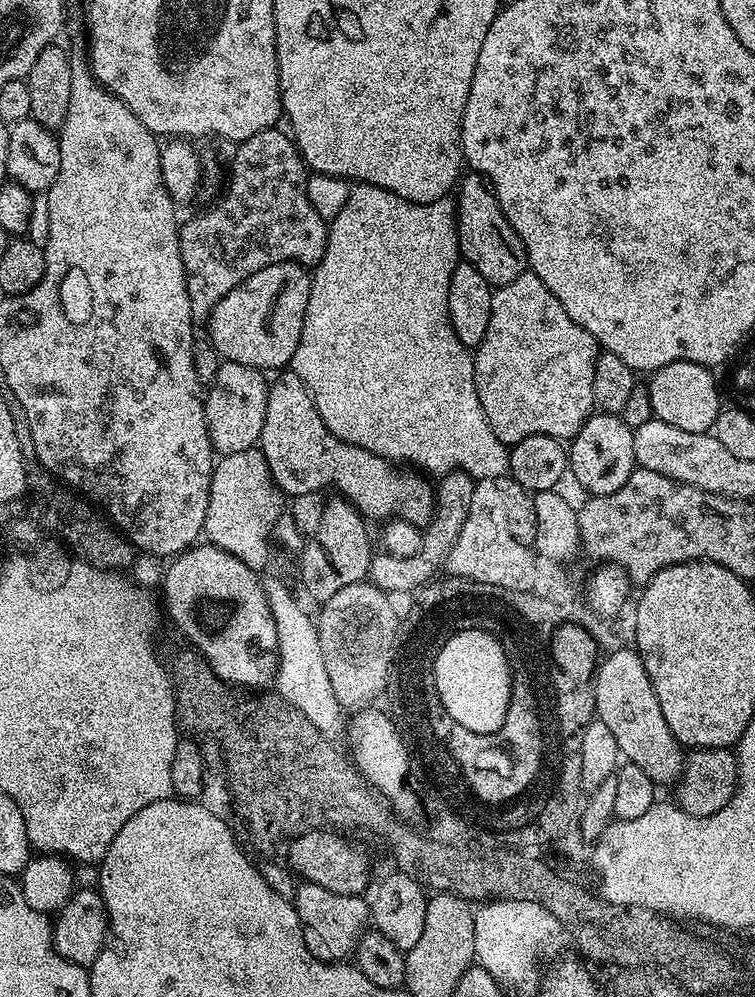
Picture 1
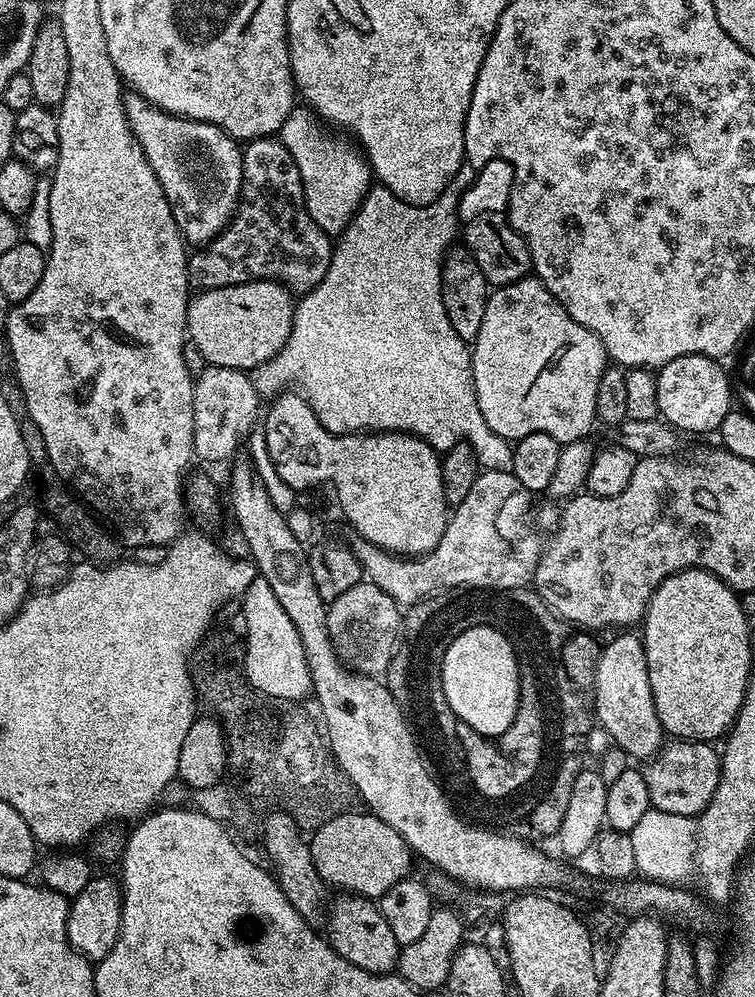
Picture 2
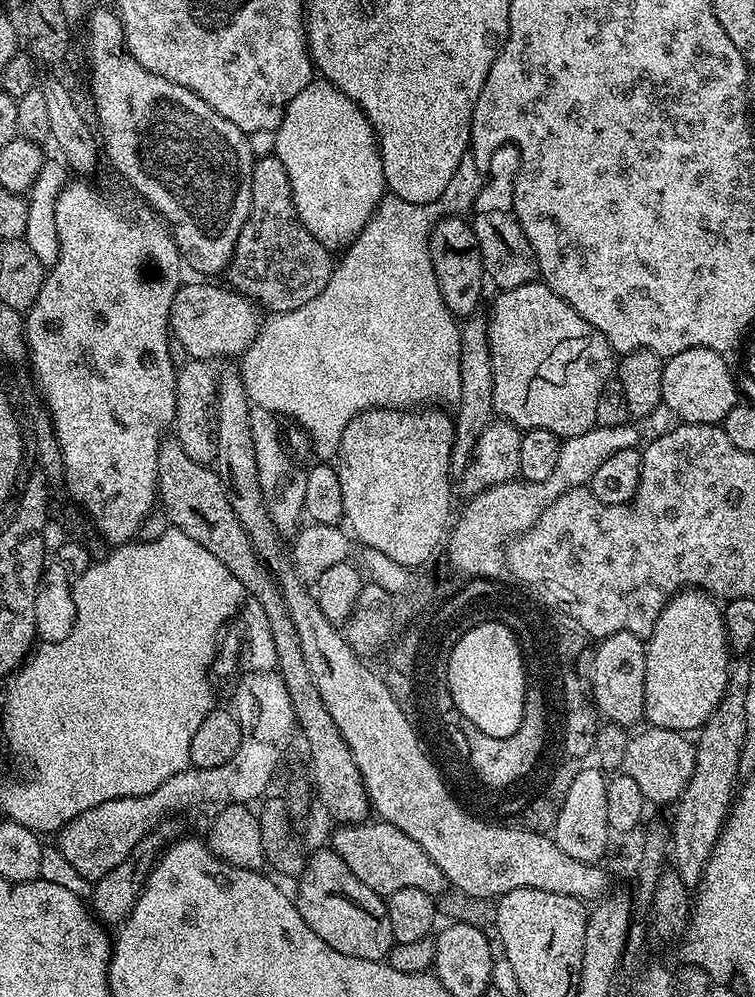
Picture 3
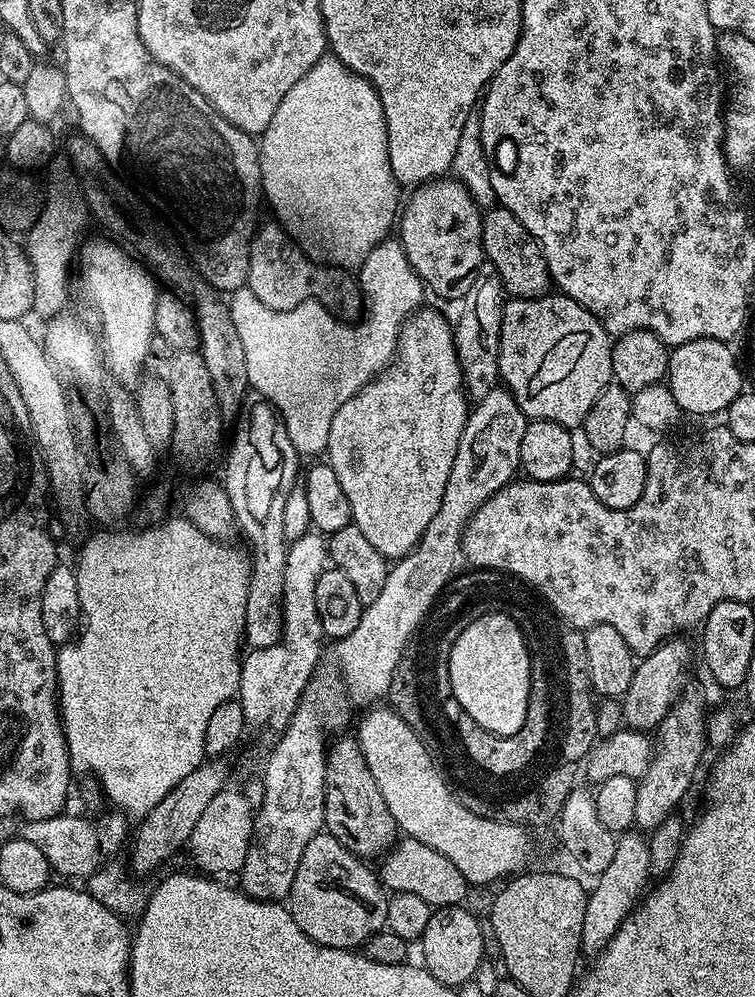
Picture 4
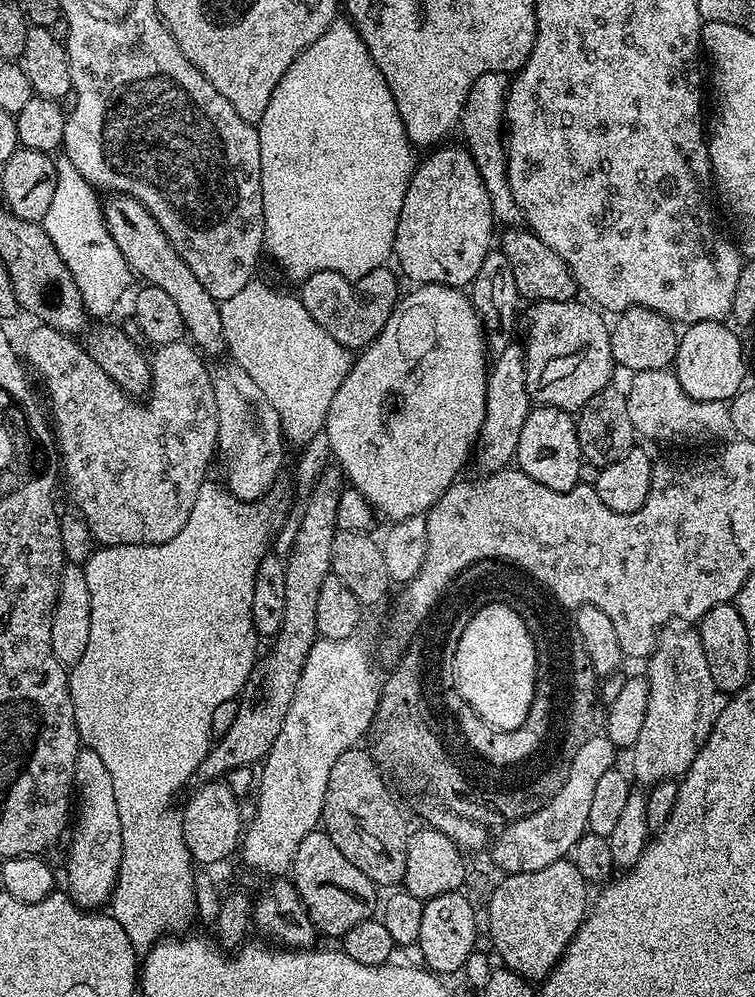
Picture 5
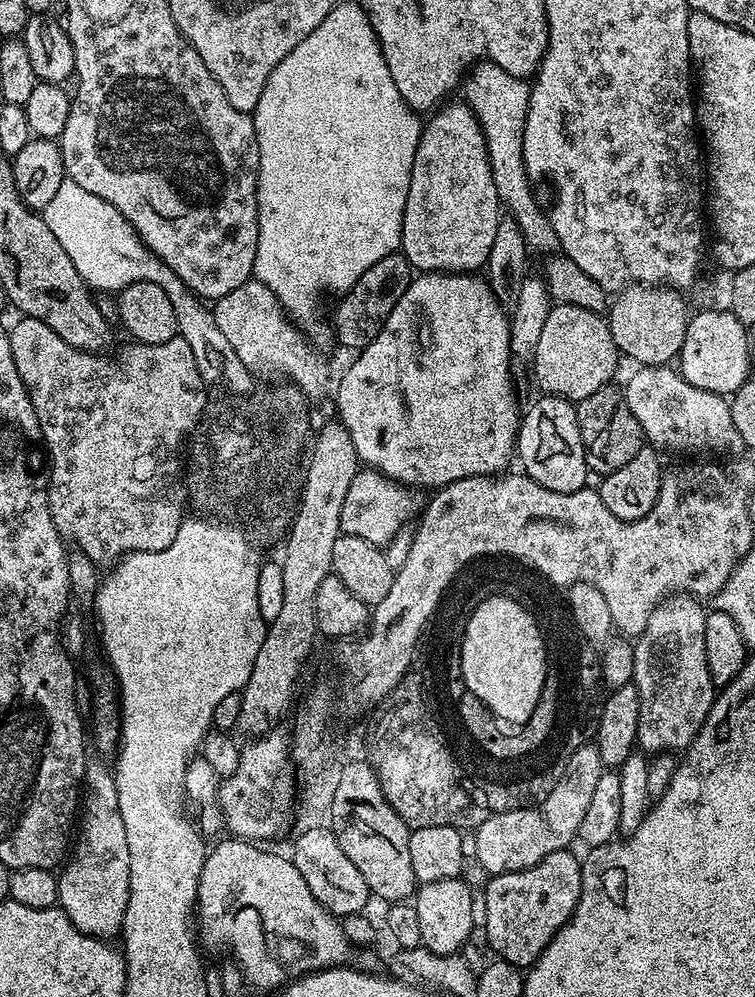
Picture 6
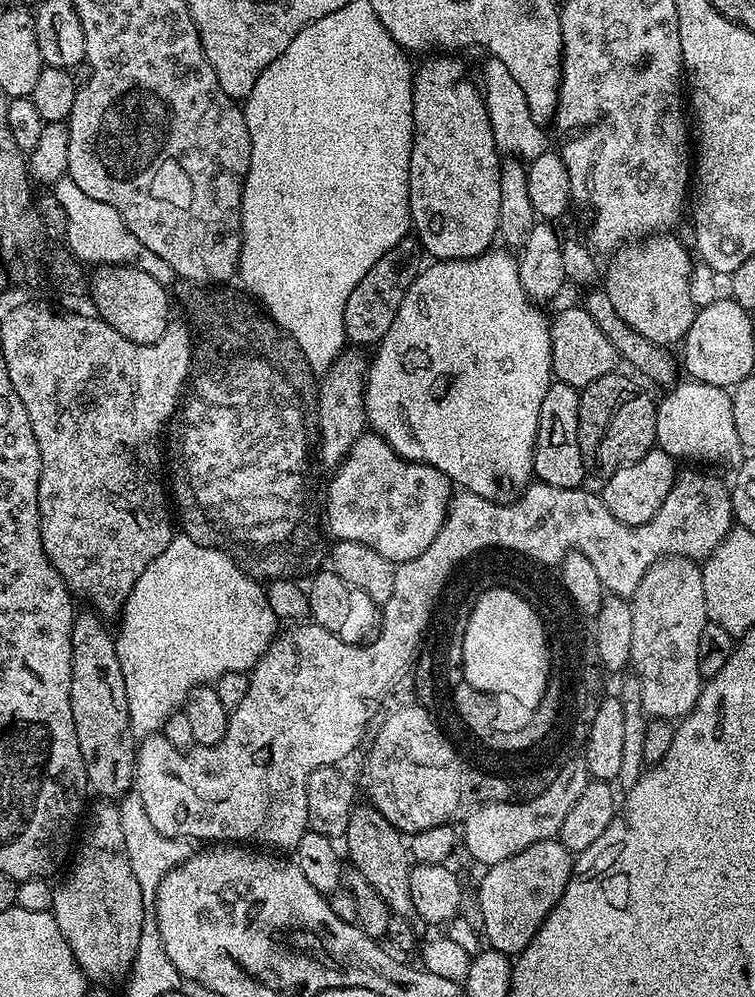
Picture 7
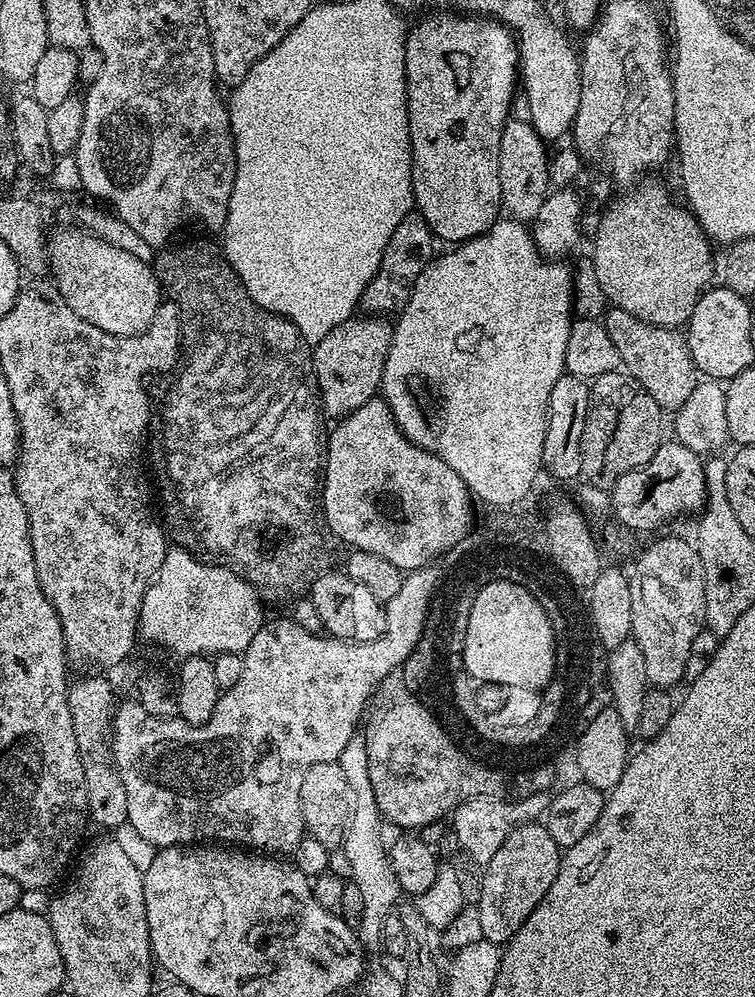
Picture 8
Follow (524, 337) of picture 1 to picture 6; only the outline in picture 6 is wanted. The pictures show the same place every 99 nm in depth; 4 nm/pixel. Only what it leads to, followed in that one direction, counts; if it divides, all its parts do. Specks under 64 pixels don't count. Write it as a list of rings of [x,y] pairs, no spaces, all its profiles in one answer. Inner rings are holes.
[[[556,304],[542,326],[542,335],[538,337],[536,355],[532,357],[530,367],[541,393],[579,402],[590,398],[594,390],[609,387],[613,383],[616,363],[621,363],[621,360],[607,319],[601,313],[591,312],[582,306]]]

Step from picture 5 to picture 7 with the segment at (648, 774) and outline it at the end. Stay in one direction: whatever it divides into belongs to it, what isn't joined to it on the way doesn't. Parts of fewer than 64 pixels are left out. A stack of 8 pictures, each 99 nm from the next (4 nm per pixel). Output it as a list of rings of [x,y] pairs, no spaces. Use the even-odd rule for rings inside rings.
[[[666,556],[642,578],[638,590],[630,598],[634,618],[634,642],[630,642],[631,671],[642,690],[644,711],[649,717],[676,722],[689,716],[700,697],[702,677],[698,670],[698,638],[702,626],[709,624],[706,594],[702,594],[702,568],[685,556]]]

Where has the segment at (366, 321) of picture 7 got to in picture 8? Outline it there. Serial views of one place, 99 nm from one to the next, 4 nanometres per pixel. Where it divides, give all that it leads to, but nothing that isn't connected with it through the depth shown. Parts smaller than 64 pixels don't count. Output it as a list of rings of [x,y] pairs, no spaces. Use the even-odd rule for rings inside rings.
[[[409,214],[394,226],[394,234],[390,234],[390,242],[386,242],[386,250],[382,254],[382,262],[378,262],[378,270],[374,278],[362,290],[360,308],[368,314],[399,313],[406,306],[410,294],[414,290],[414,282],[418,282],[418,274],[434,259],[434,237],[430,226],[419,214]]]

